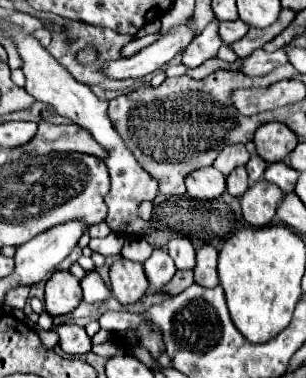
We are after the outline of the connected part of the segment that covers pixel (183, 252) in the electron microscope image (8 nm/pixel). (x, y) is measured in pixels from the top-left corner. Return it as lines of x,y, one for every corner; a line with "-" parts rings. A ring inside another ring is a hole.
187,238
169,240
167,252
179,270
193,270
195,268
195,248

